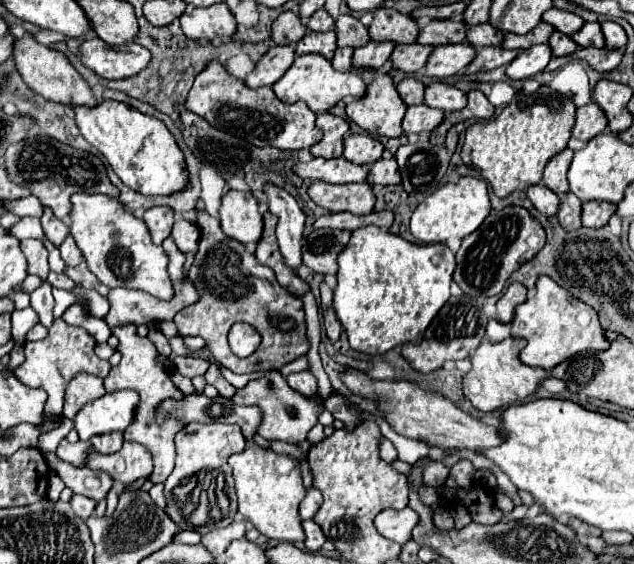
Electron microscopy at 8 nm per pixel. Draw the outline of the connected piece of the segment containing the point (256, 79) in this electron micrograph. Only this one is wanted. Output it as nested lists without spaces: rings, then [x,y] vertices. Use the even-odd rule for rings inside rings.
[[[275,45],[271,47],[257,63],[255,71],[245,79],[247,87],[257,89],[265,85],[273,85],[279,81],[285,71],[293,65],[295,61],[295,49],[291,45]]]

